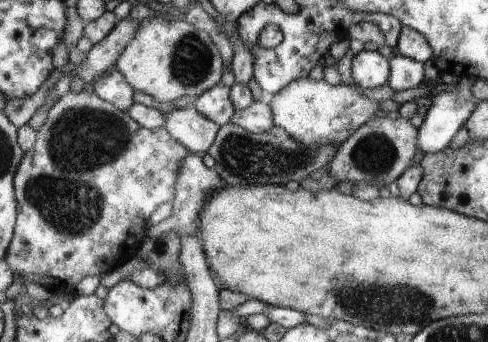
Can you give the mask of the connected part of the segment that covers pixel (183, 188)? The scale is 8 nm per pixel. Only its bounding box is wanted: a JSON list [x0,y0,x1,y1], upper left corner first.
[147,152,225,237]

